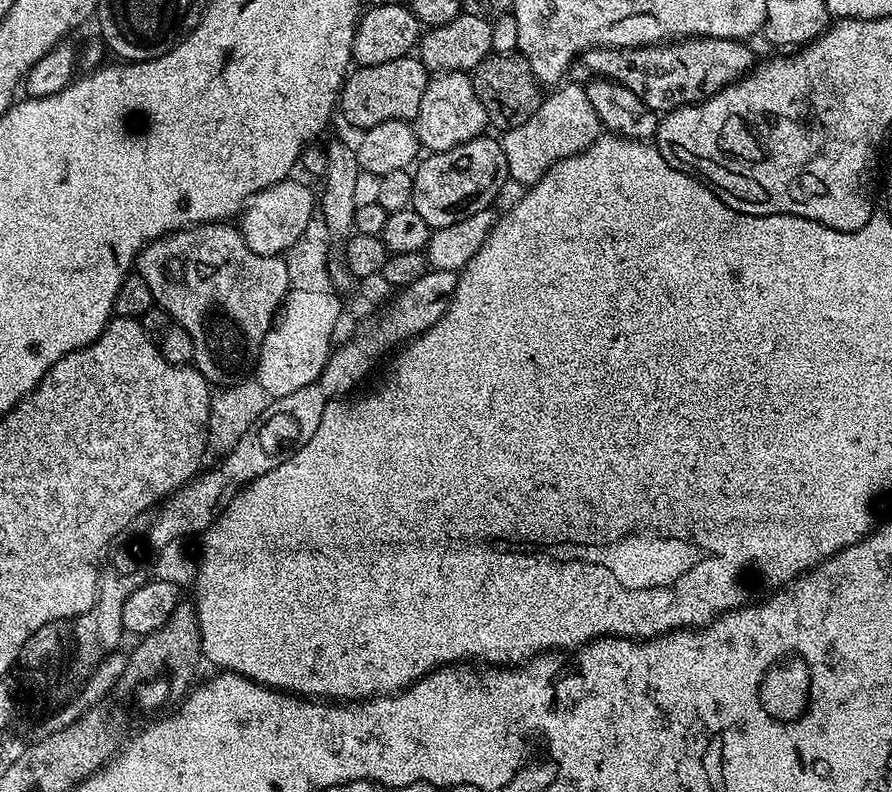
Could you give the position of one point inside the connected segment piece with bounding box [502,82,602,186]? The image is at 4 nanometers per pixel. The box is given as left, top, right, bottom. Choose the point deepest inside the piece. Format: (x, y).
(565, 123)

